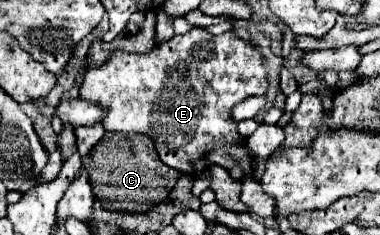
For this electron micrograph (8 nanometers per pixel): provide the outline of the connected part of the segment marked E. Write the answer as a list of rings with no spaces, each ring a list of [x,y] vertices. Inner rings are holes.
[[[191,28],[183,36],[173,36],[161,46],[155,44],[153,50],[145,54],[129,54],[115,50],[115,54],[97,68],[87,70],[81,84],[81,98],[93,102],[105,110],[103,126],[109,132],[137,132],[153,138],[161,162],[183,172],[197,174],[203,172],[209,164],[217,162],[229,168],[231,176],[243,182],[241,202],[255,212],[257,216],[269,218],[273,214],[273,198],[265,194],[259,182],[253,178],[253,154],[247,150],[245,138],[237,134],[235,124],[231,122],[231,108],[235,102],[247,96],[261,96],[267,88],[267,72],[263,66],[263,56],[252,41],[239,38],[235,32],[225,32],[220,36],[209,34],[205,28]]]

